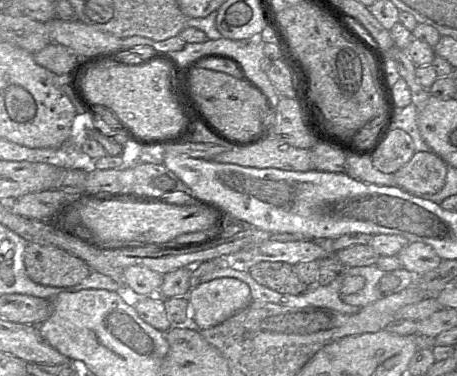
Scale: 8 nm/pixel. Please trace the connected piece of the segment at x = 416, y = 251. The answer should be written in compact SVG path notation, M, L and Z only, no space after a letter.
M411 242L401 249L397 258L402 268L412 272L415 276L421 276L435 269L441 262L441 258L434 249L423 242Z

